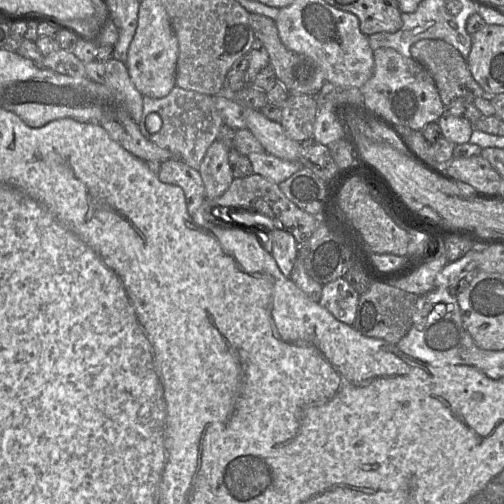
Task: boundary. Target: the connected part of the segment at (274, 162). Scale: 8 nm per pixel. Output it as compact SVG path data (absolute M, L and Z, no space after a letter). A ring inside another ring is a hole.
M267 152L250 153L247 157L252 164L255 174L261 175L277 185L302 168L299 160L283 160Z

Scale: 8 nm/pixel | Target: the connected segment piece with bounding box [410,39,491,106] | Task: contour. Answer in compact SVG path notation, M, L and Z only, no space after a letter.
M422 39L411 48L411 58L421 64L432 76L444 106L448 106L455 98L474 99L476 97L490 98L483 88L474 80L468 68L467 61L449 43L437 39Z

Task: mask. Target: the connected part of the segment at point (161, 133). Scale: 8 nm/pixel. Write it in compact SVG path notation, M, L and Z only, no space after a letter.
M176 85L163 98L143 96L143 113L139 123L142 135L159 147L170 151L174 155L172 158L178 158L194 169L200 167L208 147L216 140L222 125L223 119L215 107L212 96L185 90Z

